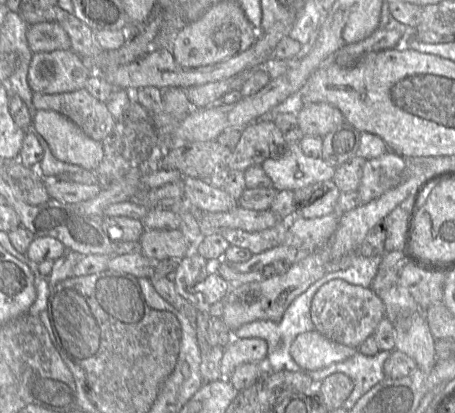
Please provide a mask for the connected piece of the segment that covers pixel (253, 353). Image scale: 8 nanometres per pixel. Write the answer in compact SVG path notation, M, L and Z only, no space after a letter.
M234 338L225 348L221 360L221 374L230 379L234 369L247 362L264 363L268 356L268 344L261 338Z

